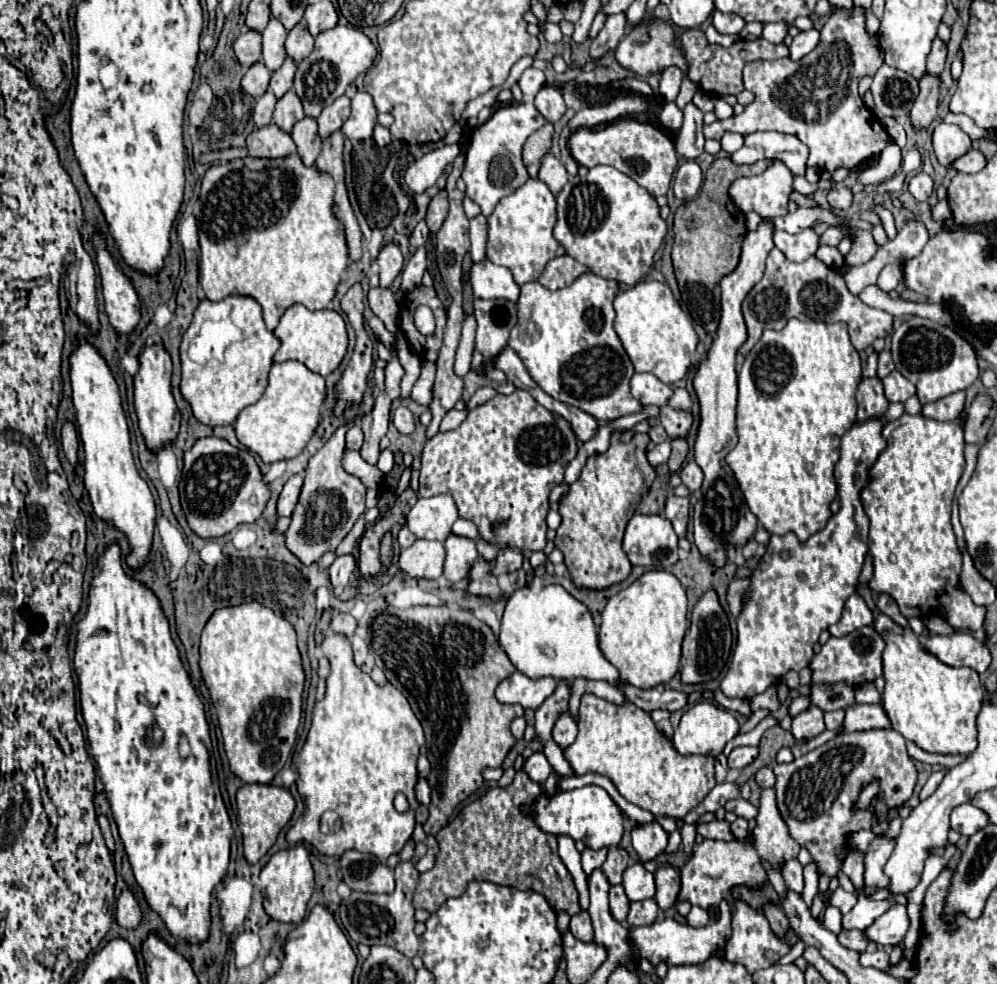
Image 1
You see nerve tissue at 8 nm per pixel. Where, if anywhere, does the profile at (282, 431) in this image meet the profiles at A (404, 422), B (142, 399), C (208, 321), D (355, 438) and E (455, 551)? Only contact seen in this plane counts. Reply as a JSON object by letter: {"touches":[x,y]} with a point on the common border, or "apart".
{"A":"apart","B":"apart","C":{"touches":[259,398]},"D":"apart","E":"apart"}

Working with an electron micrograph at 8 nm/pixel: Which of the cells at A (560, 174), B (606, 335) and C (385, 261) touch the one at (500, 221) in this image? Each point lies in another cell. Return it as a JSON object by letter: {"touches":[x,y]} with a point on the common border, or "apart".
{"A":{"touches":[546,186]},"B":{"touches":[528,282]},"C":"apart"}

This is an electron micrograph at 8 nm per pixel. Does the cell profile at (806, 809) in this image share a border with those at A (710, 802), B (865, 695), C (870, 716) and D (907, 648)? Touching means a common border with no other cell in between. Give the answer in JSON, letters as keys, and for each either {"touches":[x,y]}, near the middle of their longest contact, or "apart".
{"A":"apart","B":"apart","C":{"touches":[867,730]},"D":{"touches":[899,732]}}

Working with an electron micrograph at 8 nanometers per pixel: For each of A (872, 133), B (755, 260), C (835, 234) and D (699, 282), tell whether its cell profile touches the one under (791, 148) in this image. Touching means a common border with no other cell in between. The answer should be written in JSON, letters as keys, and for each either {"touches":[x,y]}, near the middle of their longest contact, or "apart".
{"A":{"touches":[788,134]},"B":"apart","C":"apart","D":{"touches":[746,163]}}

